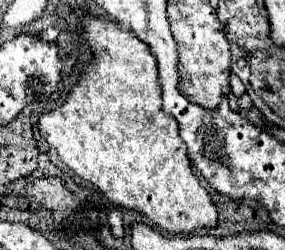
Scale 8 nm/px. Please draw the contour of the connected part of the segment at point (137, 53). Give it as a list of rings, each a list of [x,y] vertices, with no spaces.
[[[80,16],[86,40],[94,52],[94,62],[84,70],[62,108],[42,114],[40,134],[56,148],[58,158],[82,180],[94,184],[114,206],[144,214],[166,232],[188,234],[198,228],[214,228],[218,210],[210,192],[192,172],[186,156],[186,144],[178,134],[178,124],[162,108],[162,88],[158,80],[156,58],[148,46],[132,32],[122,32],[116,22],[98,16]]]

